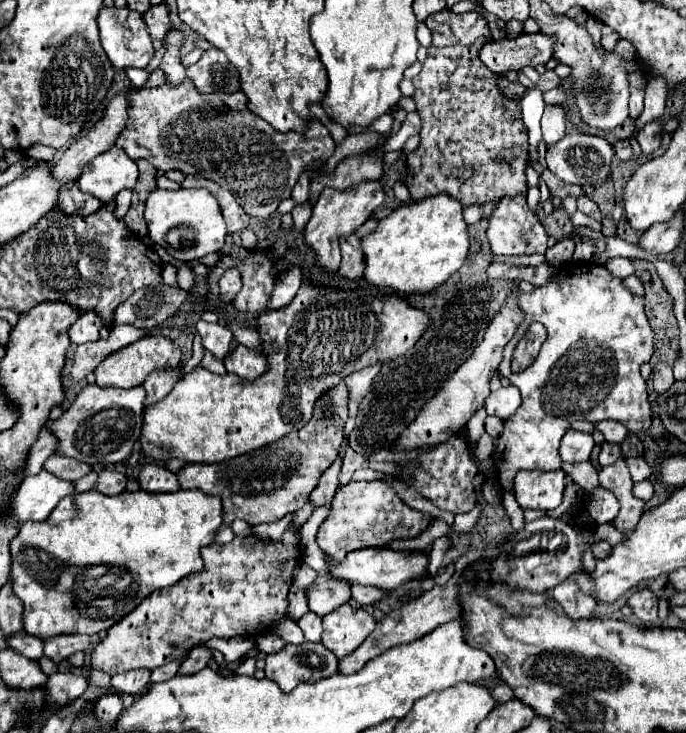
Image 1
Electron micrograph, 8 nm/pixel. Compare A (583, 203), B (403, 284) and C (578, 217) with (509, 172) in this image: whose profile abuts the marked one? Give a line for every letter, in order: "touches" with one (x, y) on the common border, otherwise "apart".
A: apart
B: touches (442, 192)
C: apart

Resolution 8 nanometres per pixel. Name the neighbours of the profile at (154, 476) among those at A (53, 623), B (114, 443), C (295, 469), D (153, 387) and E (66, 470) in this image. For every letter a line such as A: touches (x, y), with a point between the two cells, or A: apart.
A: touches (159, 492)
B: apart
C: touches (177, 480)
D: apart
E: apart

